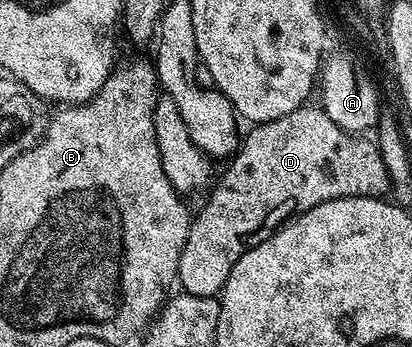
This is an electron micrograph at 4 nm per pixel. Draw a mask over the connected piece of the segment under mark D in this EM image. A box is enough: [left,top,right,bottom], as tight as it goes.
[177,104,390,296]

